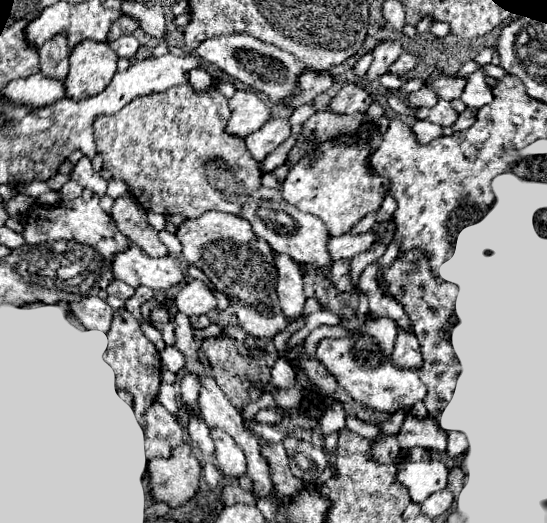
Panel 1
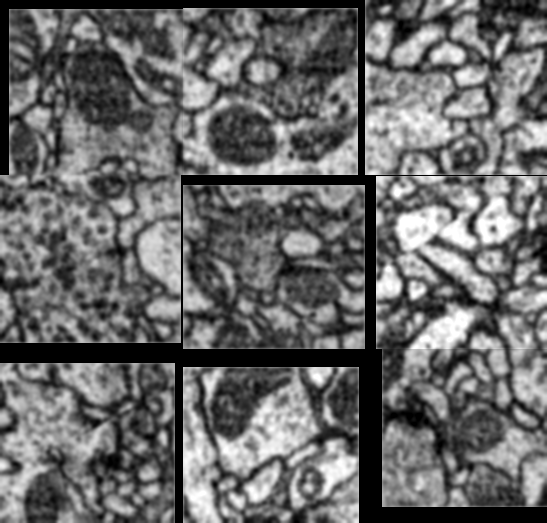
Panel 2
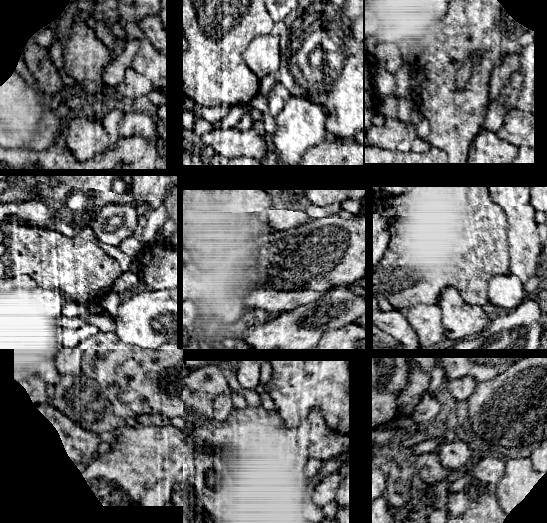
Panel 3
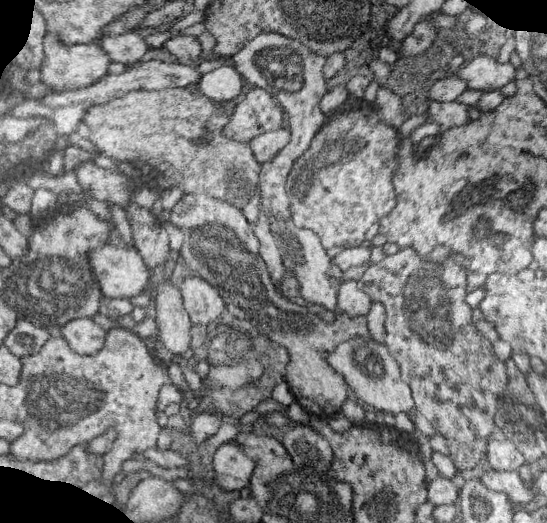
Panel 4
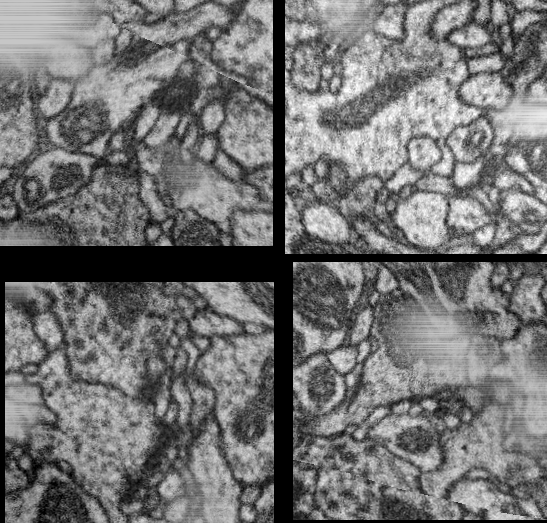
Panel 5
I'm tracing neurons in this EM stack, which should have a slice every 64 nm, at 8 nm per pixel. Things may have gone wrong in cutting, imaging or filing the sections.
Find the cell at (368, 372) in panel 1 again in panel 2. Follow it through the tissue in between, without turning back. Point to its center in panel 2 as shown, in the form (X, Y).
(108, 184)

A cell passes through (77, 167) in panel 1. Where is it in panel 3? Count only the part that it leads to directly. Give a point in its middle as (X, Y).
(393, 130)

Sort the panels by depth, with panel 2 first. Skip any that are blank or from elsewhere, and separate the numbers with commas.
2, 5, 4, 3, 1

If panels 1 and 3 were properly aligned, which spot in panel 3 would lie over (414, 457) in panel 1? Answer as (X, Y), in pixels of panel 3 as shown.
(72, 301)

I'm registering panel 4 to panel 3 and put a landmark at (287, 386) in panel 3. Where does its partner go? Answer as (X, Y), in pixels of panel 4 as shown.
(351, 220)

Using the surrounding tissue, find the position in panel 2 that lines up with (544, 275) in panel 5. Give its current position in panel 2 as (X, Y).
(249, 42)

